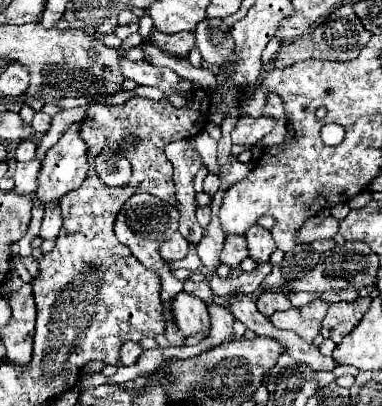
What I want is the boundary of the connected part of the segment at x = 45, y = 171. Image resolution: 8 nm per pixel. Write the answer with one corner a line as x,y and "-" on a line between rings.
72,124
64,134
62,138
58,140
58,144
54,144
48,152
46,152
46,158
42,162
42,168
40,168
40,174
38,174
38,186
34,190
34,198
40,200
40,204
46,208
54,202
58,202
66,192
70,190
76,190
82,180
86,178
86,172
88,172
88,160
86,160
86,144
84,140
78,136
78,124

